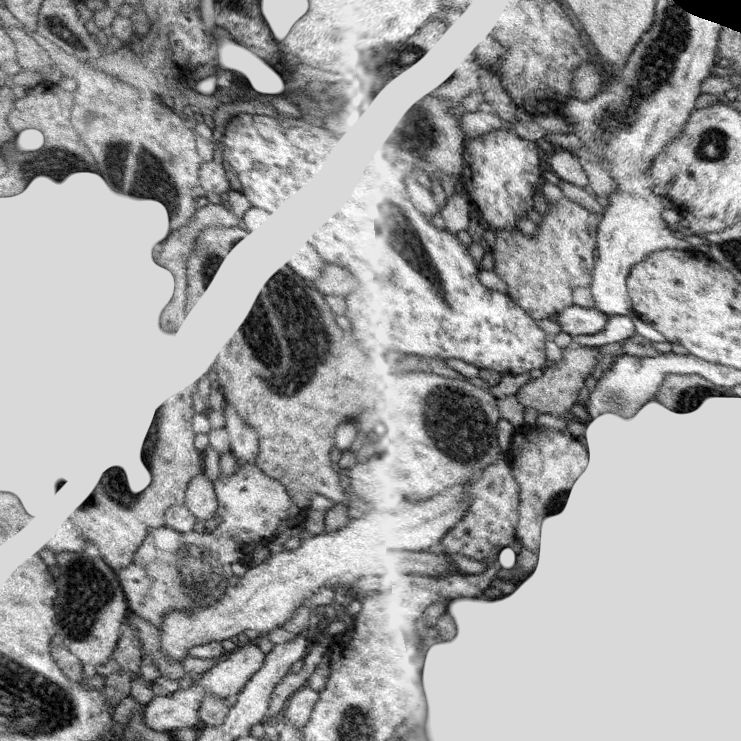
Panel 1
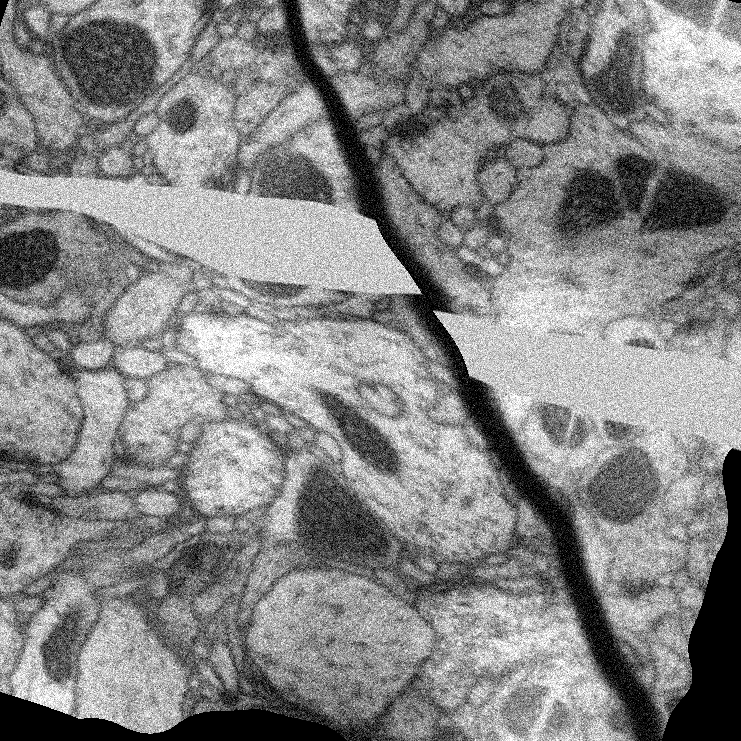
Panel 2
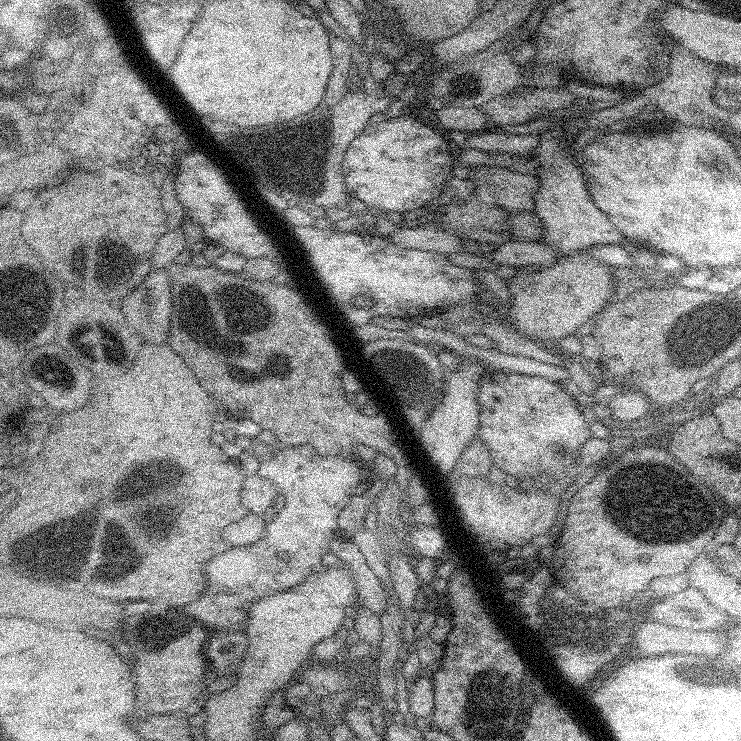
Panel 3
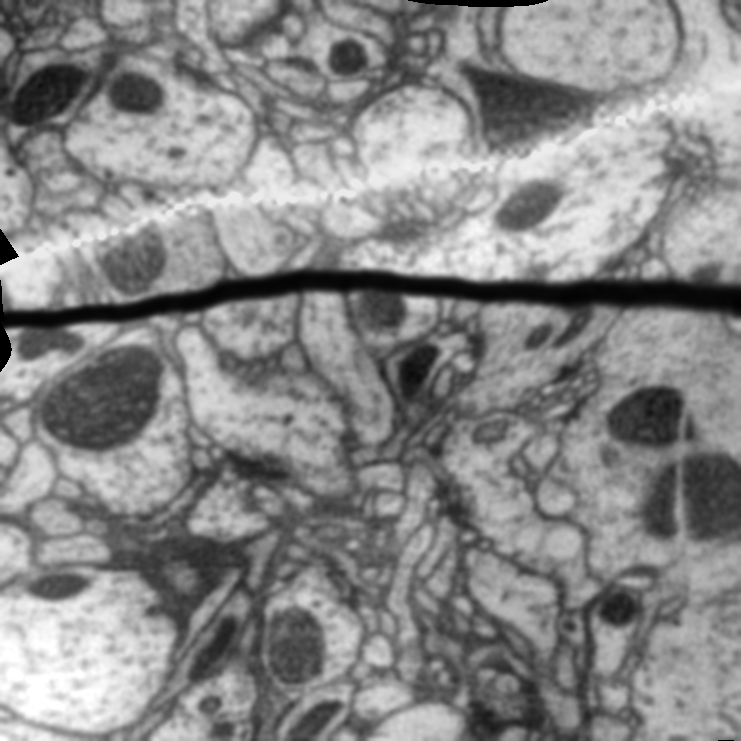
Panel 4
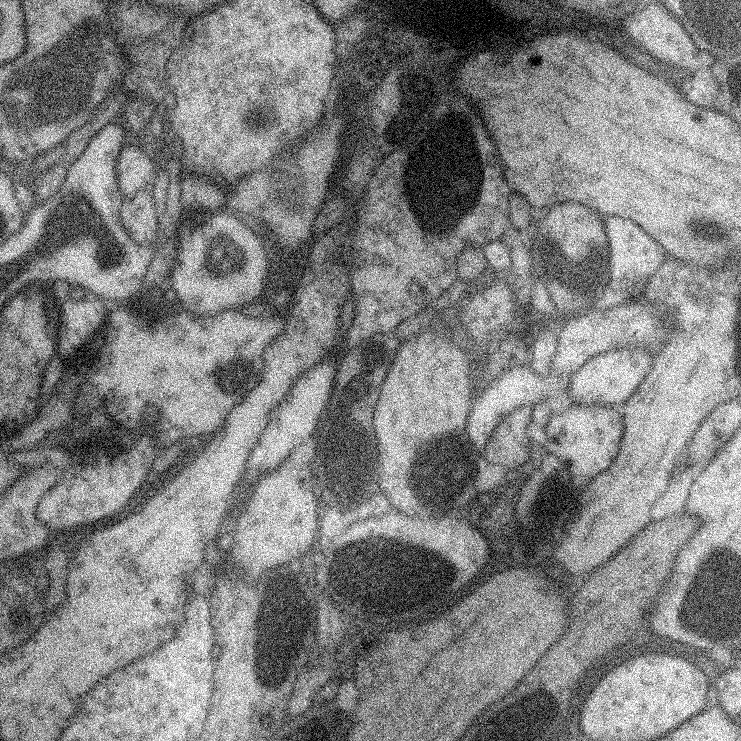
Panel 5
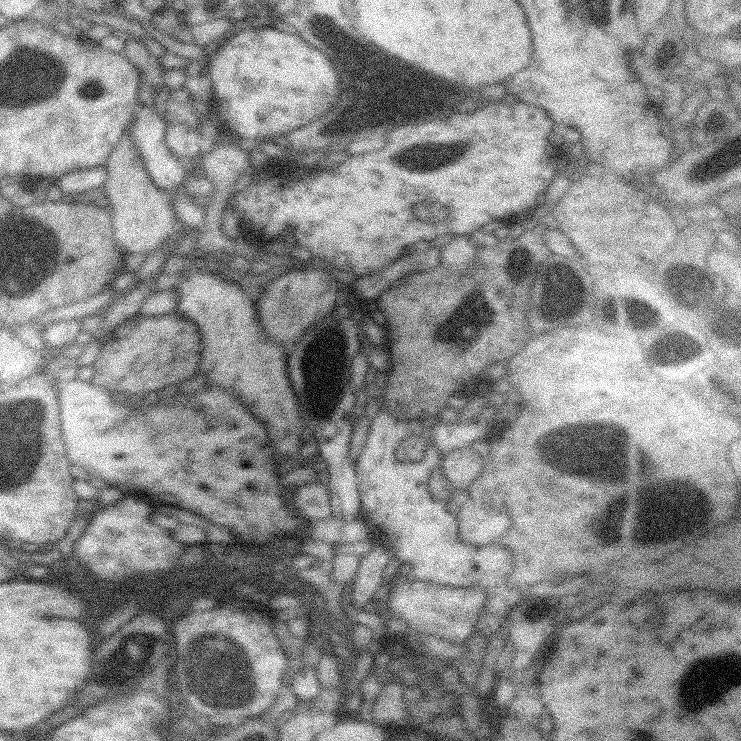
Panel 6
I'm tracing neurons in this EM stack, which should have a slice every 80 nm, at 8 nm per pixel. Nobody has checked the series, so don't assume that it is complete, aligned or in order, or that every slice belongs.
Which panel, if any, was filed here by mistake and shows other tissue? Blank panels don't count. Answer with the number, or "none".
5

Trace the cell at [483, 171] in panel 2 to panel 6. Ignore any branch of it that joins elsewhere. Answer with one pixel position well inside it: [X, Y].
[458, 468]

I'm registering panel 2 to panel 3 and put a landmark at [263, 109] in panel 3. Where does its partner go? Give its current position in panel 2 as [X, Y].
[346, 587]

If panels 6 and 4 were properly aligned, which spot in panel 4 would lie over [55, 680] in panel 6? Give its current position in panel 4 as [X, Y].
[157, 680]

